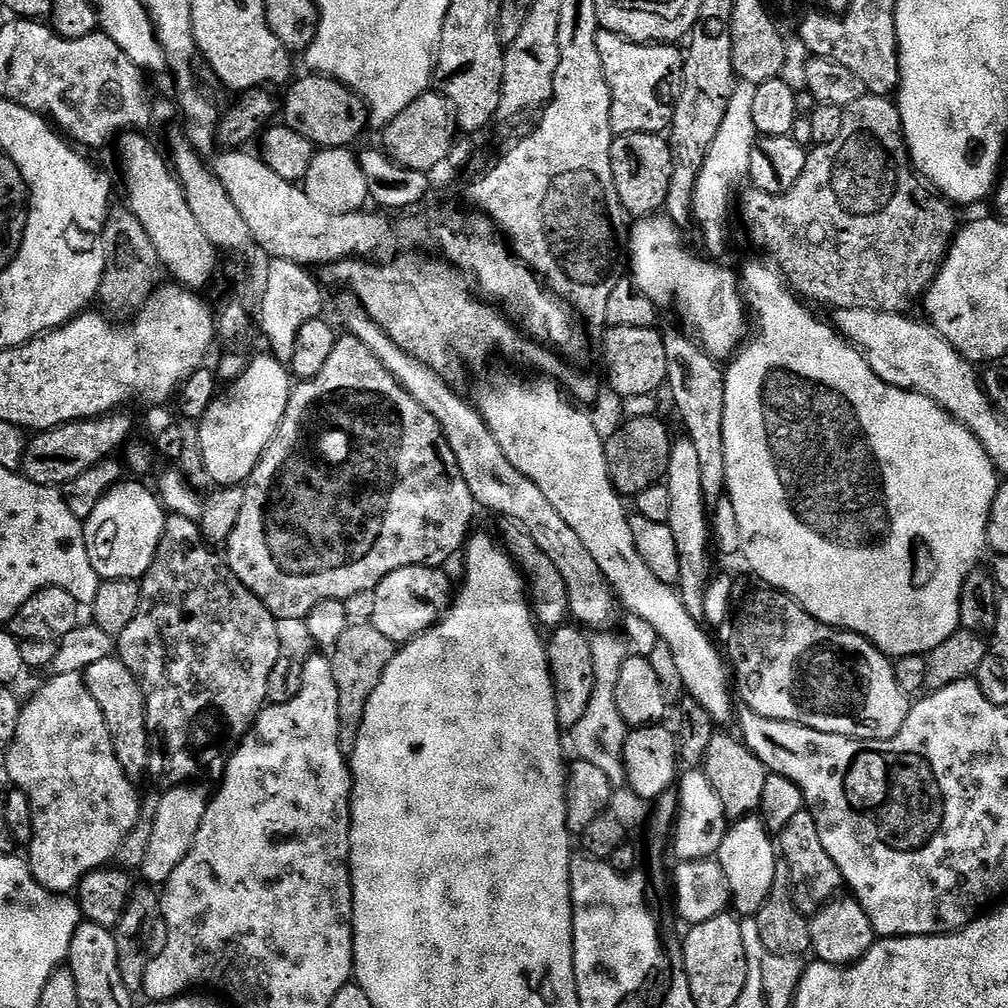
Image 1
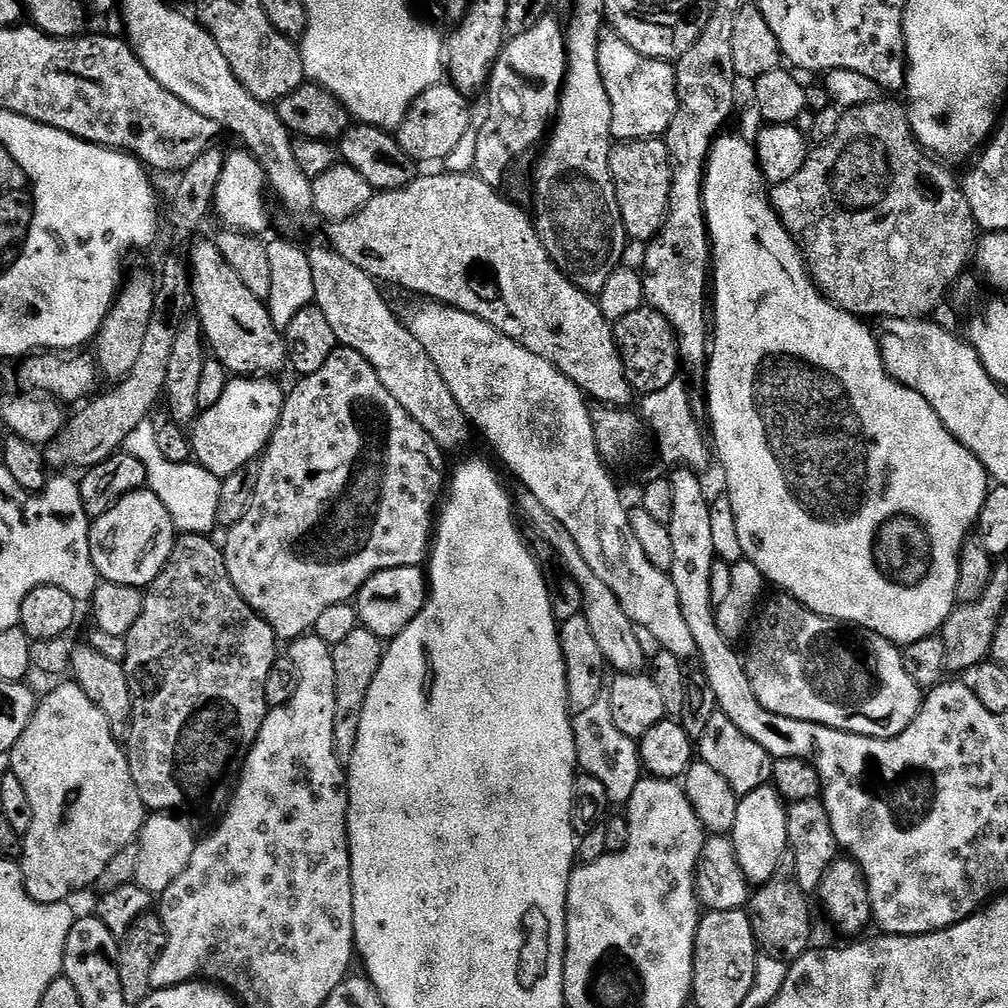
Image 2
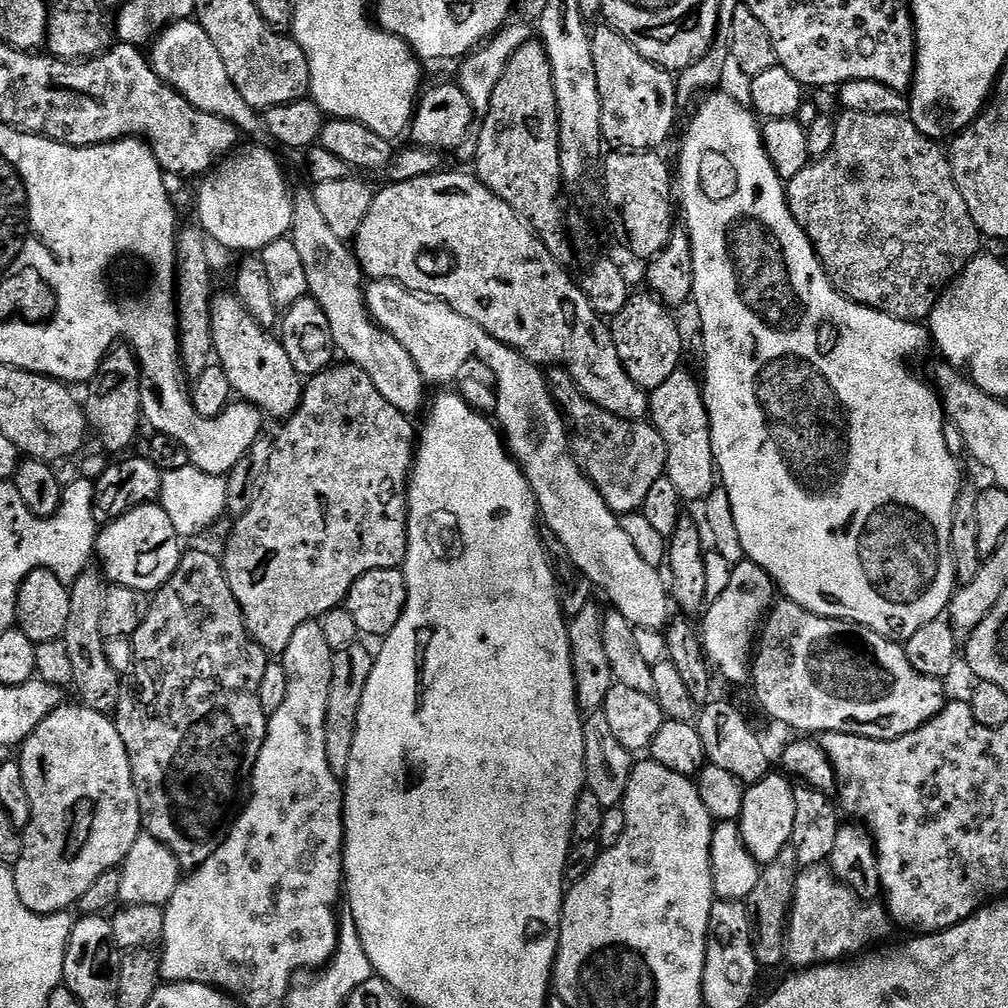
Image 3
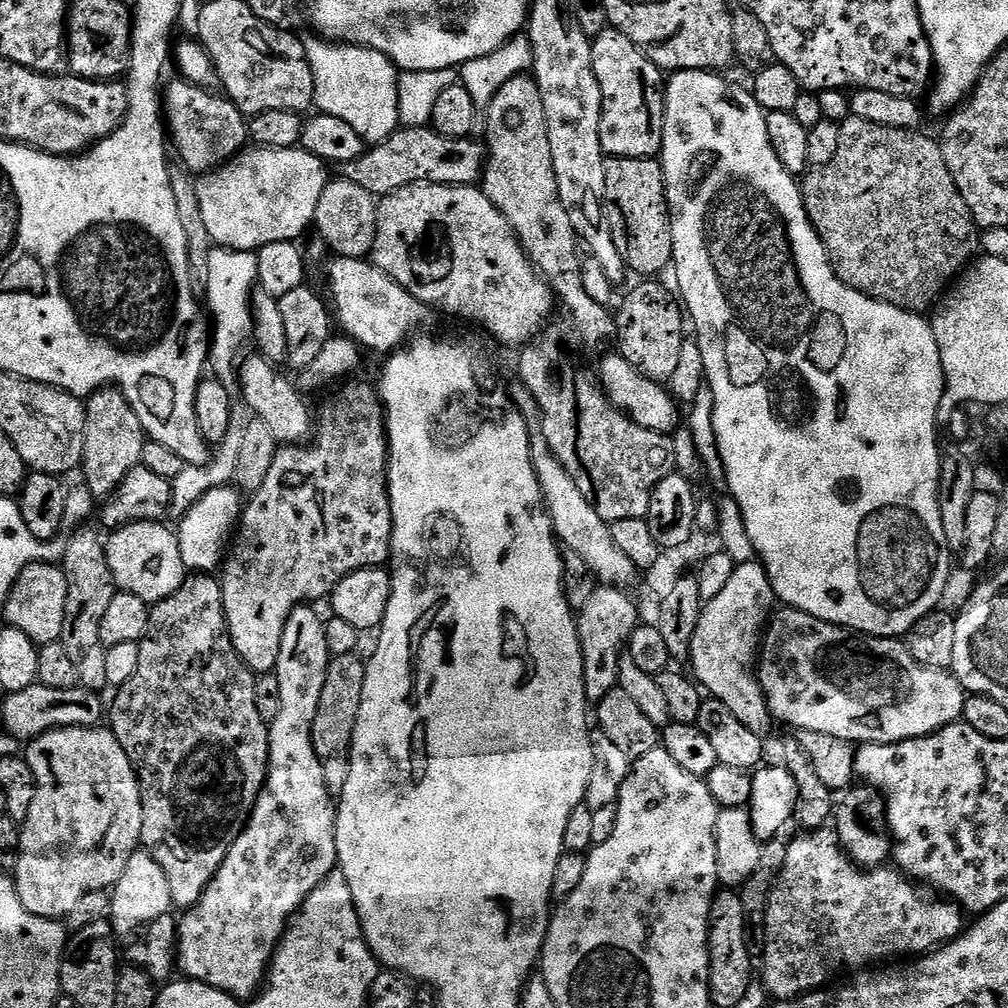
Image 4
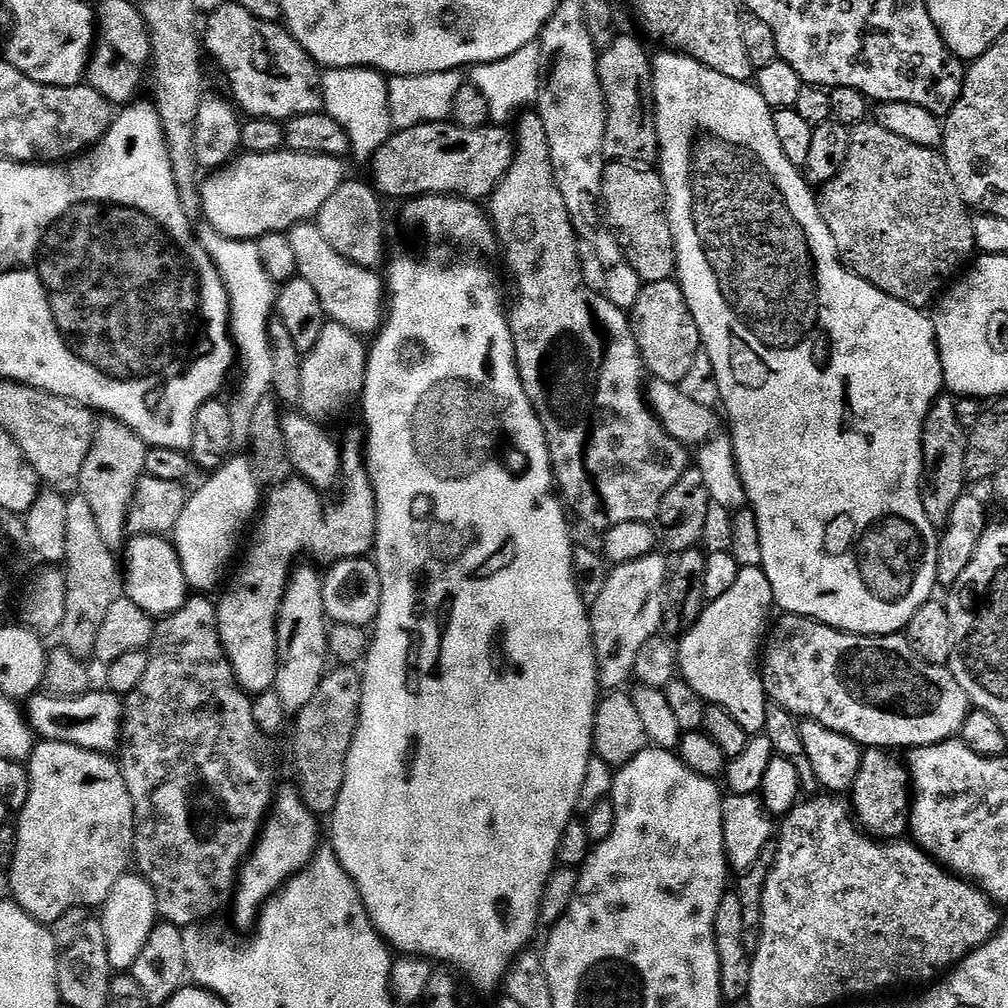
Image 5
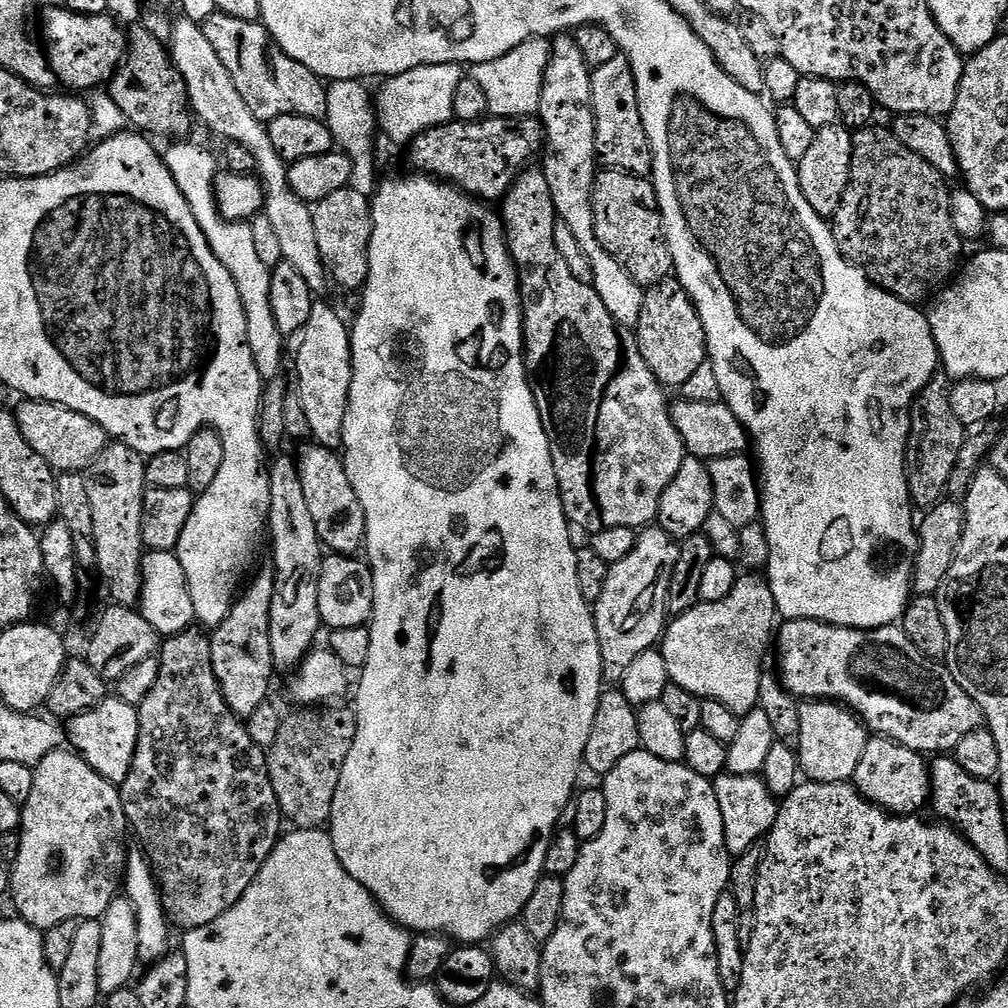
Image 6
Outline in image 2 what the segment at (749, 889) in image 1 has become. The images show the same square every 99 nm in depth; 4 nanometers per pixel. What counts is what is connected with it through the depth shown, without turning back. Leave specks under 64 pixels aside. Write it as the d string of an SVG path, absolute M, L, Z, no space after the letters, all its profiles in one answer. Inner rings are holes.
M765 786L750 794L739 797L738 818L734 818L734 826L730 839L734 846L734 854L738 854L738 866L742 866L742 874L748 879L749 885L759 886L771 878L778 866L786 859L788 852L788 810L786 801L775 787Z

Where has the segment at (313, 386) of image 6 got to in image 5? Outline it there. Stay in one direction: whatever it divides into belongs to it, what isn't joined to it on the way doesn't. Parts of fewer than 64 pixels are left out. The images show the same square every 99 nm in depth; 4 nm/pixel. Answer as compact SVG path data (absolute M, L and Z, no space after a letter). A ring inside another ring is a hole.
M325 323L314 350L304 356L299 411L317 422L332 420L340 416L352 403L361 399L366 382L369 345L357 334L346 330L346 326Z

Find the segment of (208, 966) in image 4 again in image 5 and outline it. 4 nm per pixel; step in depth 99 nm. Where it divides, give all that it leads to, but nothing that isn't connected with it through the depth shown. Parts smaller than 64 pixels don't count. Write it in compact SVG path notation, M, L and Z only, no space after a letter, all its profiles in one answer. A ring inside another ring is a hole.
M300 566L293 571L286 594L282 598L280 612L276 616L278 674L274 691L278 694L278 698L282 698L282 706L286 706L292 714L299 712L302 706L306 706L306 702L310 702L310 698L314 698L314 690L318 690L330 664L328 654L330 621L324 614L322 598L324 582L321 573L319 571L316 573L317 569L312 568ZM295 787L283 788L275 793L268 818L252 847L252 853L240 869L236 890L230 901L233 922L240 928L248 928L247 930L255 929L260 909L283 888L291 876L296 876L316 857L322 844L320 824L316 821L319 820L317 813L311 812L306 802L302 802Z

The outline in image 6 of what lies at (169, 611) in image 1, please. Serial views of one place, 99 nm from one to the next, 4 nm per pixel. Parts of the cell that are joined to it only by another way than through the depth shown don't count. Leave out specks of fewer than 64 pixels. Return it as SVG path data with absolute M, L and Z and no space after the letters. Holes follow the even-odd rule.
M193 626L176 636L169 636L161 643L158 649L160 669L158 670L157 682L153 689L146 694L138 705L140 725L138 726L138 746L134 750L134 762L130 766L130 774L124 783L119 785L120 801L122 810L128 819L128 827L140 839L139 847L148 858L152 871L156 874L156 885L160 887L160 897L164 903L164 914L173 925L180 930L197 928L198 926L210 926L214 918L222 918L226 910L234 907L250 890L254 878L262 870L262 866L270 858L270 854L276 848L276 843L282 835L282 817L278 798L274 794L274 786L270 782L270 770L268 769L268 754L250 738L248 725L241 717L236 716L230 710L226 698L221 694L218 686L218 678L214 674L212 665L212 641L199 627Z

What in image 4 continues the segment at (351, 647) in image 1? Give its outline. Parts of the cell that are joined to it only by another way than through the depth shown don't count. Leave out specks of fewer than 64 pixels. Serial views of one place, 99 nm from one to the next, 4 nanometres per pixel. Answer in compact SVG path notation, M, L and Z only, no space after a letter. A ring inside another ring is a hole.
M359 655L333 656L328 661L326 670L326 686L322 686L322 698L318 702L318 714L314 714L314 726L312 727L312 742L314 744L314 754L318 754L318 762L322 762L322 774L326 774L326 786L334 794L339 794L346 786L346 778L350 778L350 754L352 753L352 739L354 738L354 726L358 722L358 710L362 706L362 686L366 686L366 664L363 659L359 660Z

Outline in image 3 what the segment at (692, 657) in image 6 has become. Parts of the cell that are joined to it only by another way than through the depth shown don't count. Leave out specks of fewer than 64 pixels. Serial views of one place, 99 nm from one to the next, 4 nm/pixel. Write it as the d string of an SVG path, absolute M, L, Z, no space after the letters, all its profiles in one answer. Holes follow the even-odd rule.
M745 558L733 567L730 583L726 585L724 593L707 605L703 613L704 628L702 624L704 654L708 657L709 665L719 675L721 672L730 683L749 683L754 645L777 596L778 589L766 570L762 570L762 566L758 566L753 560Z

